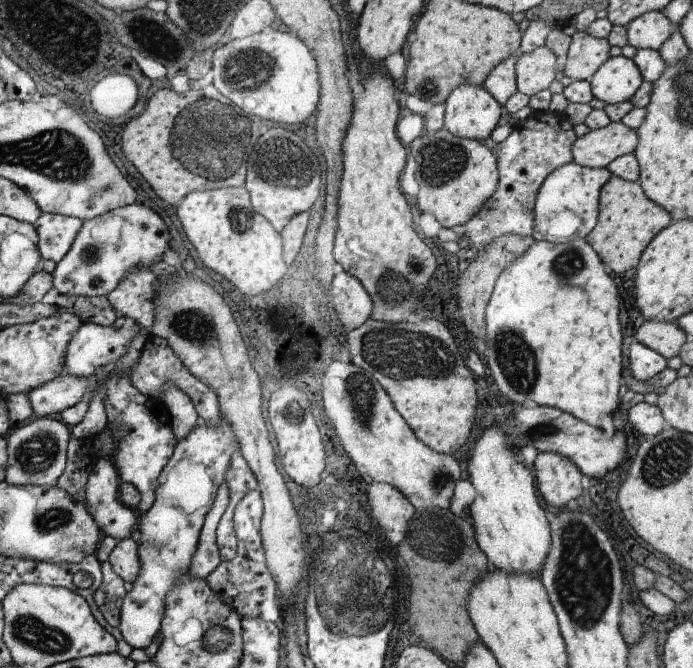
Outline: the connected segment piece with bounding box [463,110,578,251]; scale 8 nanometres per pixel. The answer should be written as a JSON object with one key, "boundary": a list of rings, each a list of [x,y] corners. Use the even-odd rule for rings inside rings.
{"boundary":[[[549,110],[533,112],[525,121],[518,121],[512,125],[510,135],[496,148],[496,152],[499,152],[499,188],[492,195],[492,198],[487,200],[479,214],[463,224],[464,230],[466,230],[464,235],[474,248],[477,248],[478,251],[484,250],[494,239],[508,234],[532,236],[535,231],[535,202],[538,191],[553,170],[574,160],[572,150],[577,138],[574,126],[571,121],[566,120],[566,115],[553,113]]]}

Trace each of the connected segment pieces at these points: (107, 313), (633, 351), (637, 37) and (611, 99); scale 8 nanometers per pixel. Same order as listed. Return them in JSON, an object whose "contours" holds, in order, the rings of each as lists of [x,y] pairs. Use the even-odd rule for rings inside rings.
{"contours":[[[[80,295],[73,301],[70,311],[80,317],[84,324],[100,324],[102,327],[112,327],[118,316],[108,300],[108,295],[98,297]]],[[[636,340],[630,345],[628,360],[630,362],[629,376],[636,380],[646,381],[668,366],[666,359],[659,352]]],[[[652,11],[635,18],[626,27],[628,45],[636,50],[659,52],[675,34],[677,25],[663,11]]],[[[624,55],[608,59],[589,80],[592,94],[606,104],[630,100],[642,81],[639,65]]]]}

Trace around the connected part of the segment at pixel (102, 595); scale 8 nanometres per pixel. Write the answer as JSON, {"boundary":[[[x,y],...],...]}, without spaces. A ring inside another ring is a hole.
{"boundary":[[[109,561],[101,562],[103,584],[96,593],[96,601],[107,624],[118,627],[122,618],[123,600],[129,589],[128,582],[112,568]]]}

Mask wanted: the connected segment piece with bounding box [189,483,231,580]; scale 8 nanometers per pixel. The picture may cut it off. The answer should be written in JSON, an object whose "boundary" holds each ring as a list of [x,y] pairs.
{"boundary":[[[227,483],[220,487],[218,498],[207,515],[206,522],[203,524],[202,537],[199,539],[198,550],[192,559],[189,568],[190,576],[206,579],[211,572],[214,572],[223,557],[219,552],[219,524],[222,522],[223,515],[226,514],[230,506],[231,492]]]}

